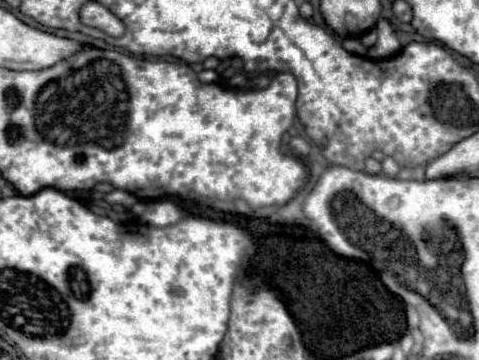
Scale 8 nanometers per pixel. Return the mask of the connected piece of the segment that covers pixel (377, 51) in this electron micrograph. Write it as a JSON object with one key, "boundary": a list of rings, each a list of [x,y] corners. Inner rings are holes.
{"boundary":[[[380,18],[378,24],[376,24],[376,32],[378,32],[378,42],[372,48],[368,48],[366,58],[370,58],[370,60],[386,60],[386,58],[396,56],[400,52],[400,42],[398,42],[390,22]]]}

